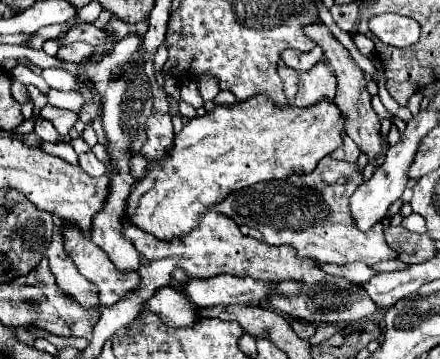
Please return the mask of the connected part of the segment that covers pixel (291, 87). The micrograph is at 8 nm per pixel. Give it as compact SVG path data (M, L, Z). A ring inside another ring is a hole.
M283 61L279 63L279 75L281 75L283 83L285 83L285 95L287 95L287 99L291 101L291 99L295 97L297 89L299 89L299 75L297 75L297 71L293 71L291 67L287 67Z

